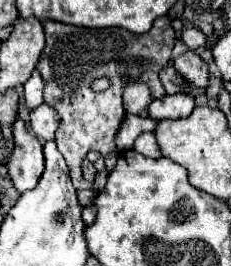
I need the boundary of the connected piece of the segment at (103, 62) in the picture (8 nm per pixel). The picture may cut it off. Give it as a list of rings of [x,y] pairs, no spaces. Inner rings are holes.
[[[167,16],[157,18],[151,30],[145,34],[133,34],[125,28],[79,28],[53,20],[43,22],[43,30],[47,42],[37,64],[37,72],[45,80],[45,102],[61,116],[55,142],[67,160],[73,186],[77,190],[89,190],[91,184],[81,176],[81,162],[91,150],[101,154],[117,154],[115,138],[109,136],[117,136],[117,130],[127,114],[123,108],[123,88],[131,82],[143,82],[155,92],[155,98],[165,96],[159,72],[171,60],[175,30],[171,28],[171,20]],[[97,78],[107,78],[111,82],[109,88],[95,92],[91,84]]]

